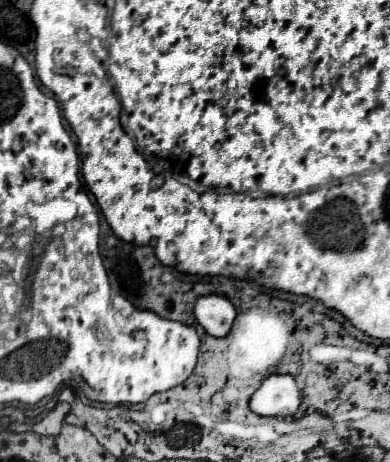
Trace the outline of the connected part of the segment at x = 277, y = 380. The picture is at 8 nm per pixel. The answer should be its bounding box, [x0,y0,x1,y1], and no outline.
[250,373,300,417]

